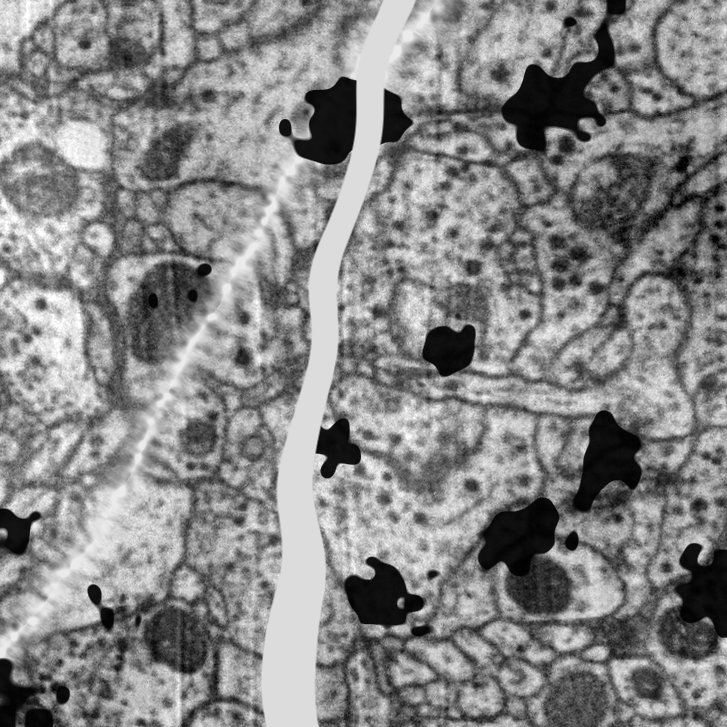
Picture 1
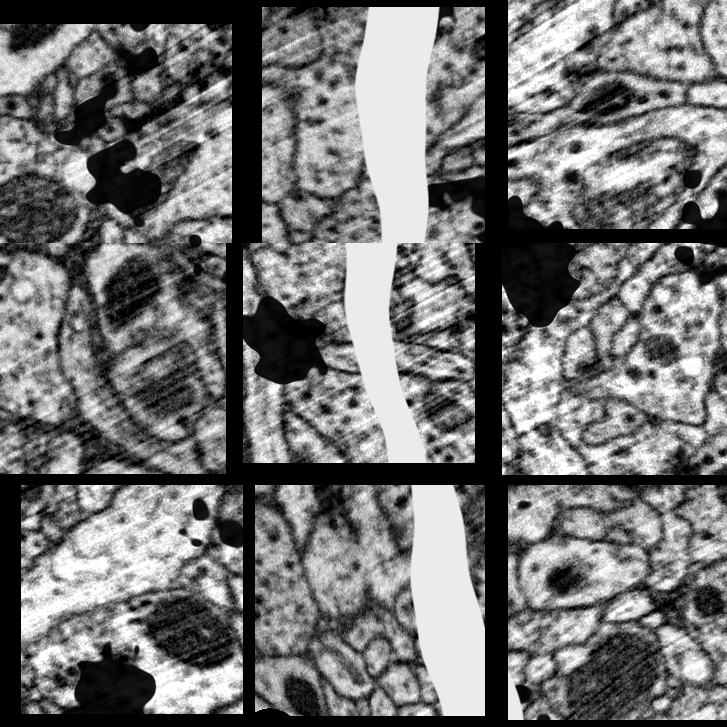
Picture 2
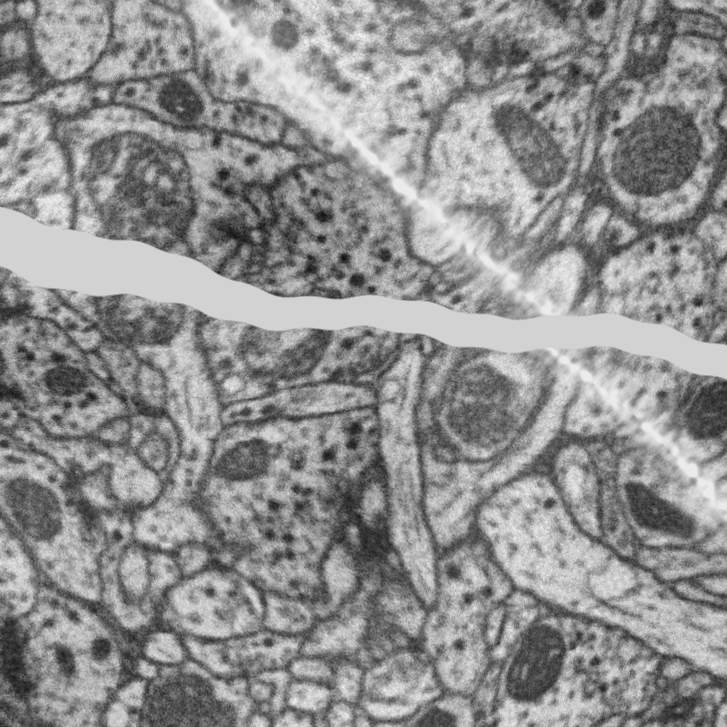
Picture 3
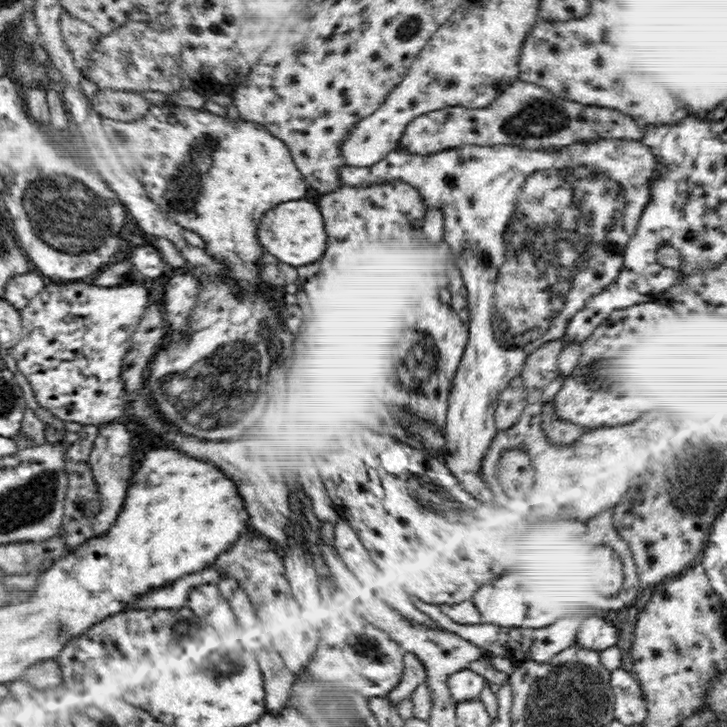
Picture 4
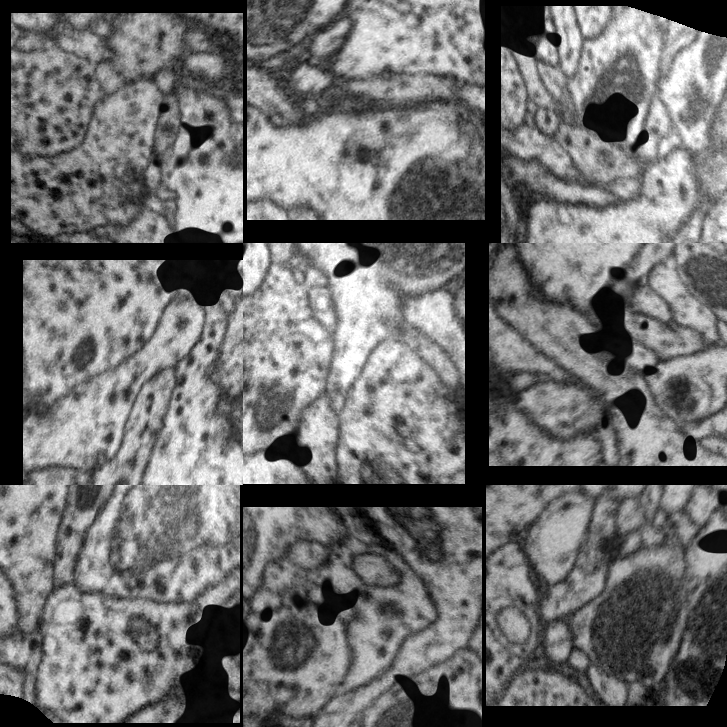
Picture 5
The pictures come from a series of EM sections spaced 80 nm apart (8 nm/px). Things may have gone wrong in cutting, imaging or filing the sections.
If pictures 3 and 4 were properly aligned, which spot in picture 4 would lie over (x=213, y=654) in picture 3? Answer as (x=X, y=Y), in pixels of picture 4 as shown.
(x=543, y=643)

